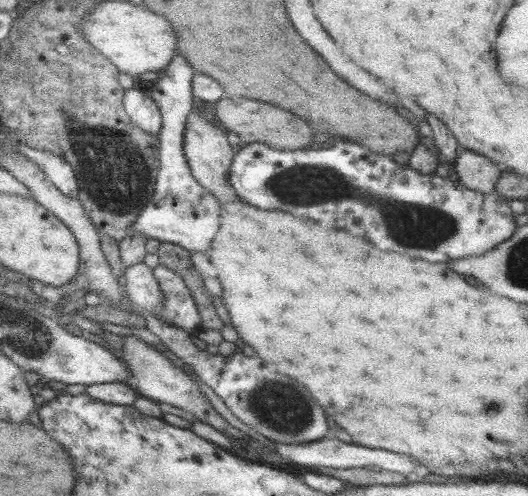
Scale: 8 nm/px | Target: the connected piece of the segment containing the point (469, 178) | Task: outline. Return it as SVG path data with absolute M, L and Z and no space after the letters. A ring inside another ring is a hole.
M470 149L460 151L454 159L453 169L458 175L457 181L470 190L481 193L489 193L494 190L501 170L487 157Z

